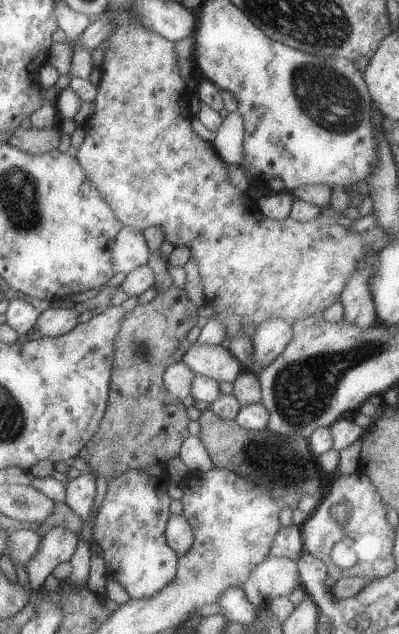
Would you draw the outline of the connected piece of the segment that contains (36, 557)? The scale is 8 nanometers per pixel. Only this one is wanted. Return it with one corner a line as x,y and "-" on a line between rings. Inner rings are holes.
61,527
51,528
47,534
40,536
37,552
27,560
24,567
31,590
42,588
43,581
51,570
73,556
77,540
76,533

